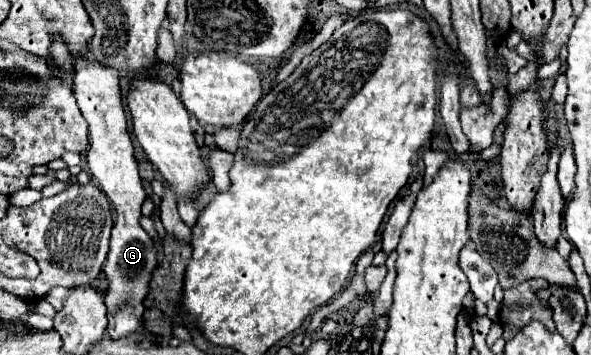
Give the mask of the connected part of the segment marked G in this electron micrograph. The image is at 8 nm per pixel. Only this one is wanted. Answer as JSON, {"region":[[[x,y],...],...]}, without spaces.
{"region":[[[93,58],[89,60],[77,60],[75,66],[75,80],[73,80],[73,92],[79,104],[79,110],[83,118],[89,124],[89,150],[87,150],[87,164],[93,174],[93,178],[99,182],[101,190],[109,198],[113,212],[115,212],[115,224],[111,232],[111,246],[105,260],[105,276],[109,280],[105,304],[107,304],[107,318],[109,336],[123,338],[131,332],[137,332],[143,328],[143,298],[149,290],[151,272],[157,266],[157,250],[155,242],[147,236],[147,232],[141,228],[141,204],[145,200],[145,188],[143,180],[137,172],[137,160],[133,156],[133,144],[127,132],[127,120],[121,104],[121,90],[119,90],[119,78],[117,70],[101,66]]]}

